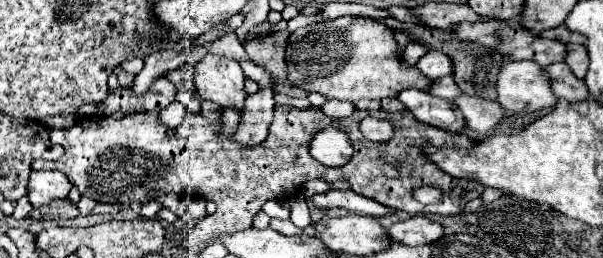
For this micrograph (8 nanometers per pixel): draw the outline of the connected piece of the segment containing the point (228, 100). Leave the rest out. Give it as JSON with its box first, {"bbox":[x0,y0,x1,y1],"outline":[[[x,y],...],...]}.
{"bbox":[194,55,243,111],"outline":[[[205,55],[201,63],[197,63],[194,73],[194,84],[201,99],[217,103],[221,109],[237,109],[243,111],[243,71],[239,63],[229,61],[227,57]]]}

